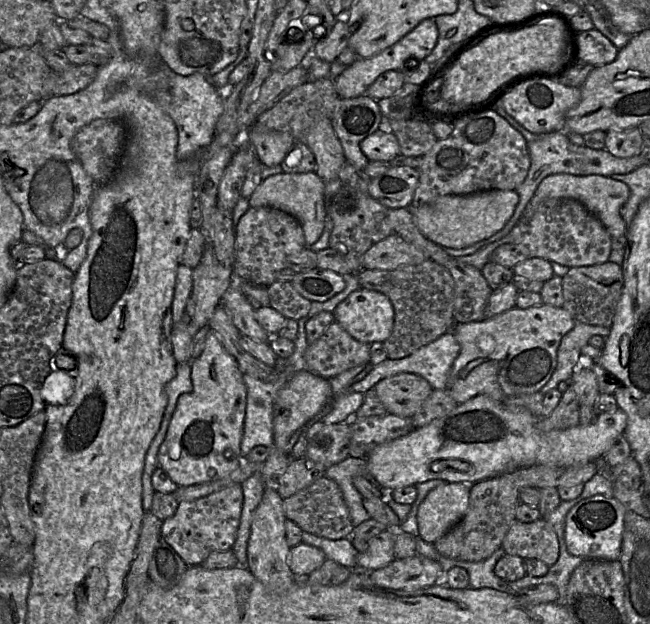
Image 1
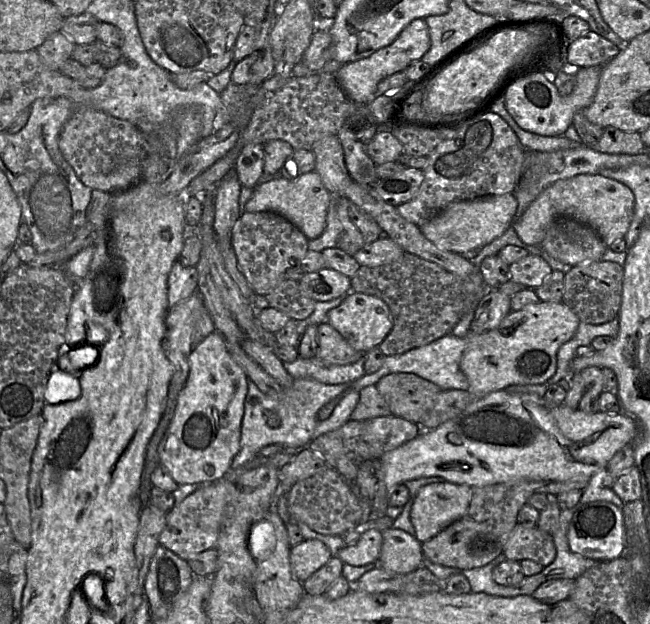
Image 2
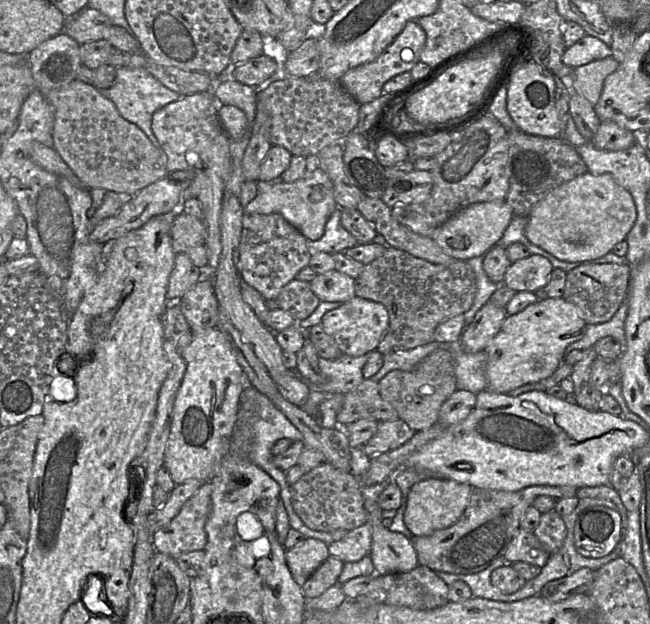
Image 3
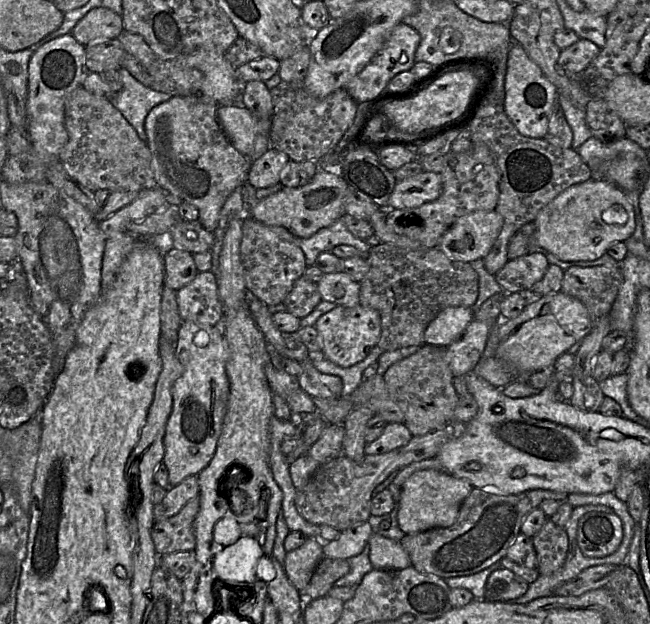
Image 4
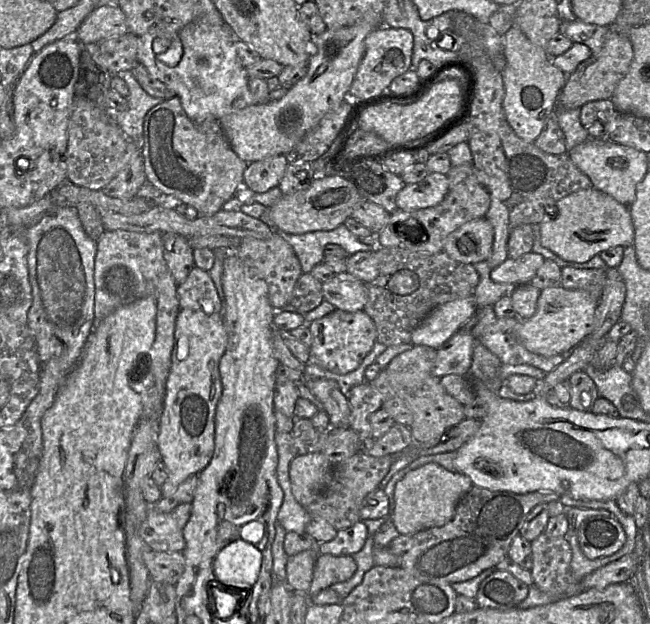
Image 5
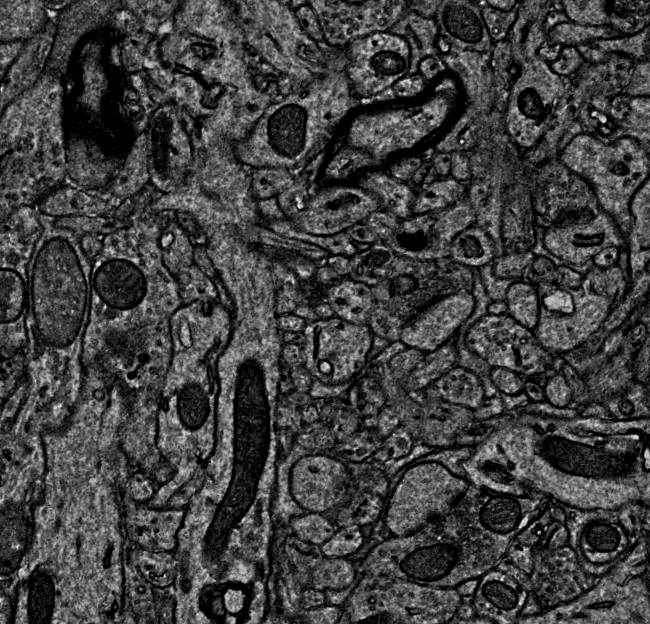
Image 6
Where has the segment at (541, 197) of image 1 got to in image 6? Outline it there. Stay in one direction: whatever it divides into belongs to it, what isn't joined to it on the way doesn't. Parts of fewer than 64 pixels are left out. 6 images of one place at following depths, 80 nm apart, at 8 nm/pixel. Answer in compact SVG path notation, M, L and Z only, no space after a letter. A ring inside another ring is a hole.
M585 210L570 222L547 228L543 242L554 256L573 264L582 264L592 259L604 248L622 248L626 245L626 239L620 234L613 218L603 210L594 217L589 210Z

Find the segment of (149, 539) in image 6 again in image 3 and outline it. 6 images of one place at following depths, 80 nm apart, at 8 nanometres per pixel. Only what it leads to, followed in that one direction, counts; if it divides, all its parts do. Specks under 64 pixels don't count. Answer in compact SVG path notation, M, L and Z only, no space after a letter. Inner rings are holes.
M210 481L203 482L179 513L153 534L152 544L156 552L176 559L183 553L205 549L205 524L211 512L212 490Z

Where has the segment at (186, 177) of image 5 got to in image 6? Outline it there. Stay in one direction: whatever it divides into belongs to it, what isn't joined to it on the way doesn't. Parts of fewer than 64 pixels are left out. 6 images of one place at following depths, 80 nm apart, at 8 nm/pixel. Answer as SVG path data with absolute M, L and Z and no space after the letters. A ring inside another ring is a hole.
M173 102L159 106L150 116L149 124L146 129L147 135L147 157L149 182L161 193L176 191L185 183L187 174L193 161L192 147L188 134L186 133L181 120L179 111Z

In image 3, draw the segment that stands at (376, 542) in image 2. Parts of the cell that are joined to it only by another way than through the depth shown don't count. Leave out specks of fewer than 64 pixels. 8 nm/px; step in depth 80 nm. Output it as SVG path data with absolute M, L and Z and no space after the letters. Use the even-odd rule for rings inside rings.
M368 523L350 530L339 541L333 541L328 545L330 556L340 559L342 562L357 562L370 554L372 542L371 527Z

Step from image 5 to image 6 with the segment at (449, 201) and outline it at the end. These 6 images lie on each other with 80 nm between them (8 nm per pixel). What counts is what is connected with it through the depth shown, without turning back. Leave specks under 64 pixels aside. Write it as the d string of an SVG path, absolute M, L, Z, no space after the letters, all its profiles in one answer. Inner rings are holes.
M467 196L458 200L445 209L413 215L401 220L397 230L384 243L388 245L396 255L416 260L435 260L449 257L452 240L460 232L475 224L475 212Z

